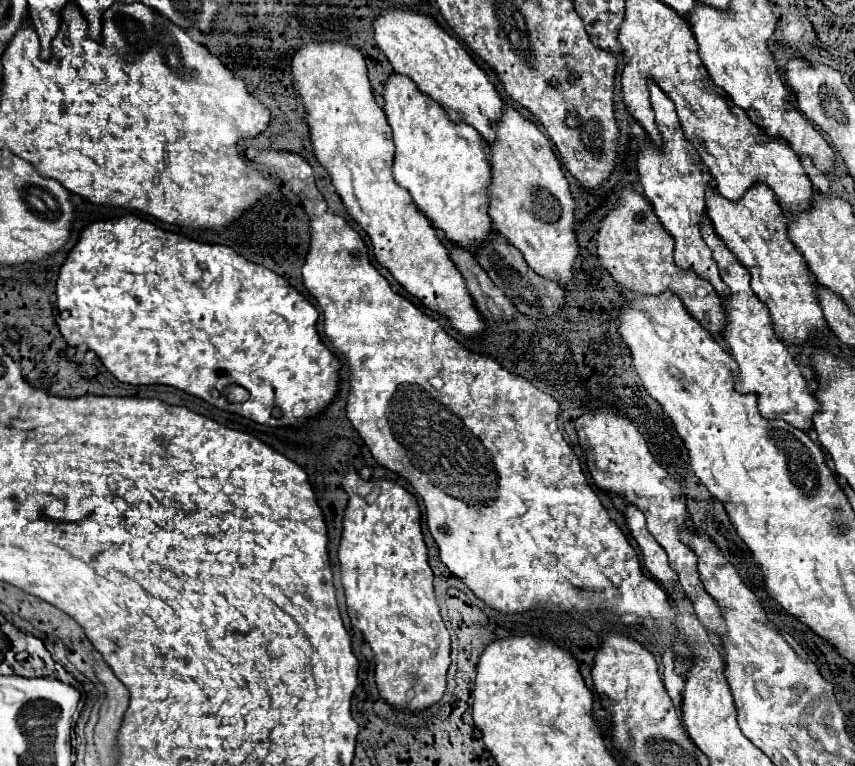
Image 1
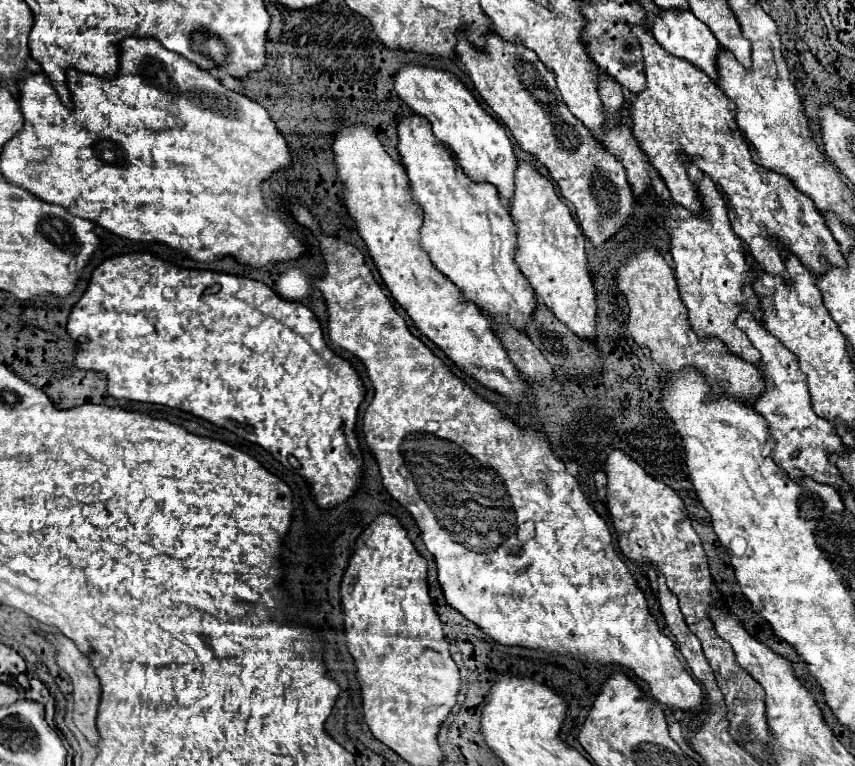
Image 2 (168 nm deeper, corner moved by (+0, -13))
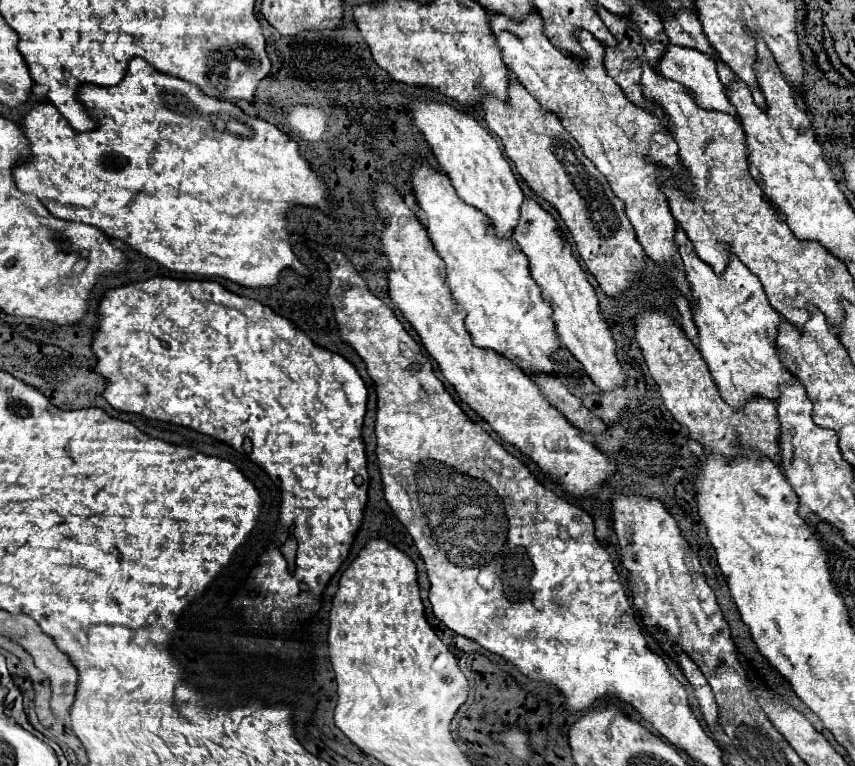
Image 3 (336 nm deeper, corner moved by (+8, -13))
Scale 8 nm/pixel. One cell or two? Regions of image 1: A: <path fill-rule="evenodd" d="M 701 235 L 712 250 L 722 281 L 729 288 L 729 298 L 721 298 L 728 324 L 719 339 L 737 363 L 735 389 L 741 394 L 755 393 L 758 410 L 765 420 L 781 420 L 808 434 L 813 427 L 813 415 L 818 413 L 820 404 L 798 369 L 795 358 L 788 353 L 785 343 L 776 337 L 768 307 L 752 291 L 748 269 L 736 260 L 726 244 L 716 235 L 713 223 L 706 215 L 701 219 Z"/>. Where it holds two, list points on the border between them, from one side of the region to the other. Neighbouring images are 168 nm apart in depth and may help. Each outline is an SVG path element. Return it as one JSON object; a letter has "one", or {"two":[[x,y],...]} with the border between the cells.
{"A":"one"}

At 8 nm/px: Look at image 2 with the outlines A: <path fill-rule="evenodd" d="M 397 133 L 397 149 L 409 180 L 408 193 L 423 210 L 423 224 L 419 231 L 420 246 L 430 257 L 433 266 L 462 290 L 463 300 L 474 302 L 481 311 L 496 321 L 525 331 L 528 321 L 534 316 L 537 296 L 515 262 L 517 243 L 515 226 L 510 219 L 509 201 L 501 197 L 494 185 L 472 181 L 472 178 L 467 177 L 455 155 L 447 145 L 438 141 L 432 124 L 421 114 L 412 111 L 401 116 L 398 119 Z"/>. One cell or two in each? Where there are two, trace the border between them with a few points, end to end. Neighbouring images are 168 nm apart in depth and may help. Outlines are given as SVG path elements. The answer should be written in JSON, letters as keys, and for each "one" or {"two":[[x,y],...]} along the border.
{"A":"one"}

